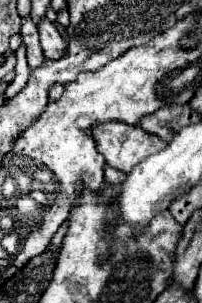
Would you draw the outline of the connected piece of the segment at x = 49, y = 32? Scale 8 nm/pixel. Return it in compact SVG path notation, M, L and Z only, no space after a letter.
M42 20L42 24L38 24L38 32L40 32L40 42L42 42L42 50L46 58L56 60L66 54L68 46L50 20Z

